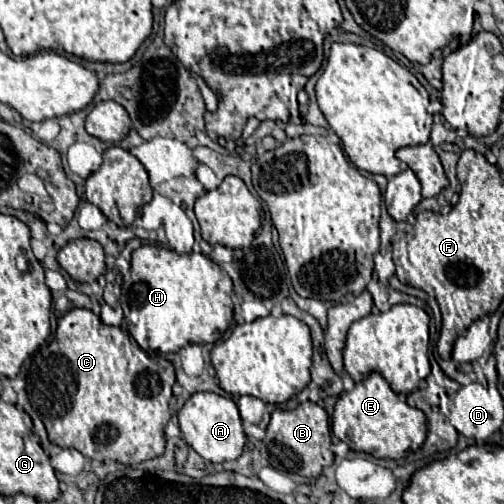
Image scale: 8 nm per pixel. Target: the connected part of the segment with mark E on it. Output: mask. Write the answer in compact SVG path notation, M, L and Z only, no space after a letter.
M373 372L363 382L355 384L353 390L339 394L335 412L331 418L333 434L355 452L365 452L375 458L403 458L409 450L419 450L427 438L425 414L411 408L407 402L389 388L381 374Z

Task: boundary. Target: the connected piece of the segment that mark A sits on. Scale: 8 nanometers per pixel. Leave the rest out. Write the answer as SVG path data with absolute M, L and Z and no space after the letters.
M199 392L193 394L183 408L177 412L179 428L183 432L185 442L201 454L209 462L227 462L241 456L243 446L247 442L247 436L243 432L243 422L239 416L239 410L235 402L227 396L219 396L213 392Z

